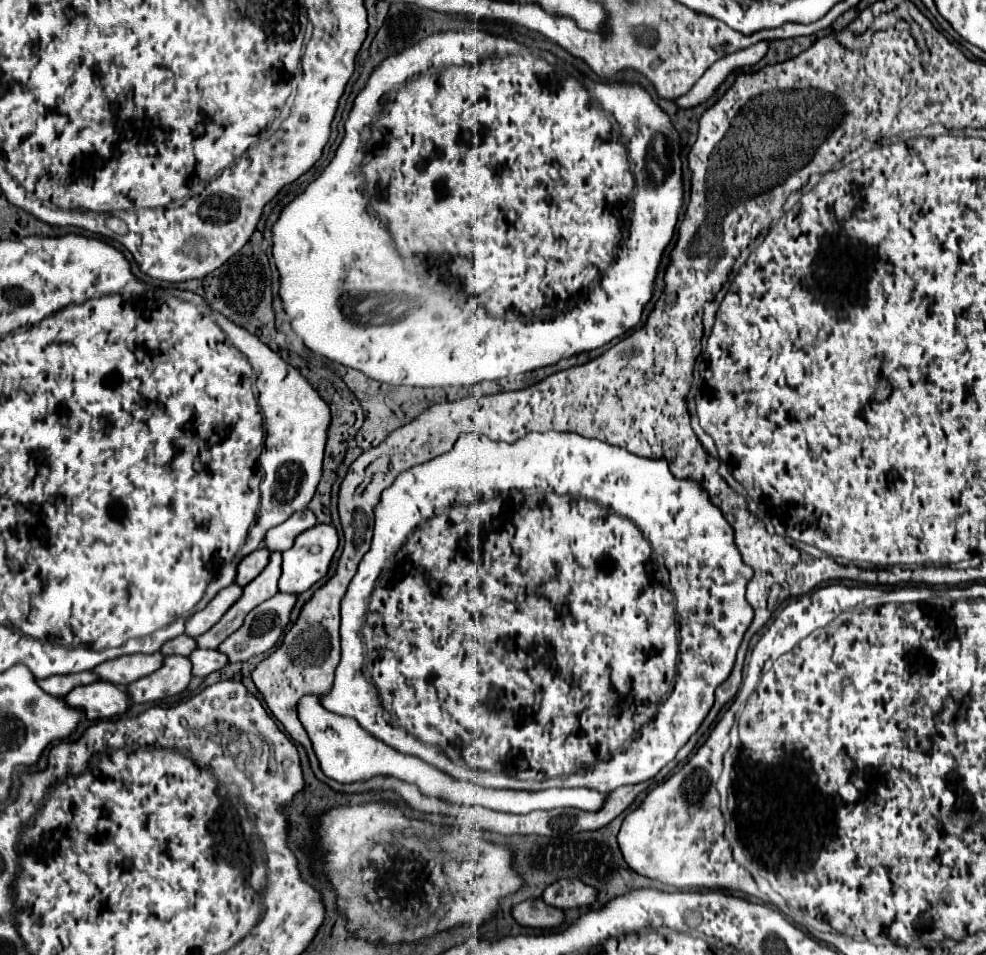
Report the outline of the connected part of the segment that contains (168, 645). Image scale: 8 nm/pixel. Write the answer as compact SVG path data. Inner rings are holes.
M180 635L180 637L176 637L176 639L166 641L166 643L160 647L160 653L162 653L162 655L184 655L184 657L188 657L192 649L196 649L194 639L188 637L188 635Z

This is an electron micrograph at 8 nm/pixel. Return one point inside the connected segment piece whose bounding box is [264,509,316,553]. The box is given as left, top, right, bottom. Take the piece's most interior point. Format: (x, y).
(281, 538)

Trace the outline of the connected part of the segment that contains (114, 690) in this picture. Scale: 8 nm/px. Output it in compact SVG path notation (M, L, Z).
M96 681L90 685L76 687L64 697L64 701L68 707L84 711L86 719L92 721L124 713L128 707L126 691L106 681Z

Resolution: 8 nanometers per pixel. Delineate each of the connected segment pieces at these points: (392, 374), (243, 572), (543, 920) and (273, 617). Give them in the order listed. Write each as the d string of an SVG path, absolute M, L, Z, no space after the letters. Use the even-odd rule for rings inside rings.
M476 29L432 33L416 41L414 45L404 47L400 53L390 55L388 59L380 63L380 67L376 67L370 73L366 85L360 89L360 93L354 99L352 111L346 119L346 135L340 147L336 149L334 159L320 173L320 177L306 187L306 191L302 191L296 199L292 199L282 209L282 213L278 215L278 221L272 227L272 257L280 273L278 295L282 301L282 309L288 313L294 333L304 341L304 345L310 351L334 363L340 363L344 367L352 367L364 373L366 377L380 383L388 383L388 385L472 387L482 381L504 379L510 373L522 375L540 367L554 365L560 359L568 359L572 355L598 349L602 345L608 345L612 339L622 337L624 333L628 333L632 327L640 323L642 311L654 295L656 275L662 263L662 255L674 237L674 227L676 227L678 213L684 201L680 135L674 129L668 113L660 105L656 105L652 95L642 85L628 83L628 81L592 81L590 77L582 77L584 83L580 83L576 77L560 75L560 73L562 71L556 65L550 65L546 59L520 55L520 42L515 38L494 35L488 31L476 31ZM436 63L472 63L472 65L436 65ZM542 151L548 151L548 167L542 167L544 161L538 161L538 153ZM360 161L364 161L362 175L358 167ZM632 171L636 175L636 187L640 187L640 211L632 211L634 207ZM446 187L452 189L452 195L460 195L460 199L456 199L456 211L452 211L452 199L450 203L446 203L444 195L440 195L440 191L446 191ZM362 189L364 193L372 195L370 203L362 195ZM436 199L444 203L440 211L420 209L420 207L432 207ZM368 209L378 219L384 221L388 231L378 223L378 219ZM441 255L446 255L448 263L444 267L448 267L448 275L452 275L452 283L456 283L456 287L440 279L437 262L443 262L445 258ZM470 299L478 299L482 307L470 307ZM486 317L494 317L504 323L486 323Z
M256 549L252 551L250 555L246 555L240 563L238 563L238 569L236 569L236 579L234 583L244 587L246 583L250 583L256 575L260 575L260 571L266 567L268 563L268 549Z
M532 899L532 901L522 901L512 907L512 917L516 923L524 927L540 927L540 929L552 929L562 923L564 913L556 907L550 907L542 903L542 899Z
M276 593L274 597L270 597L268 601L264 601L256 609L252 609L246 615L242 627L236 629L236 633L232 633L228 639L224 639L224 643L220 643L220 647L218 647L218 651L224 653L230 663L236 663L236 661L248 661L250 657L262 655L264 651L272 649L276 645L276 641L284 635L284 629L290 623L290 611L292 611L294 603L296 603L296 595Z

